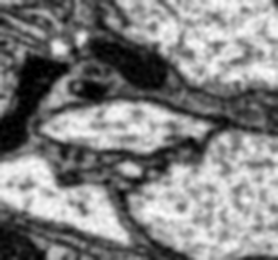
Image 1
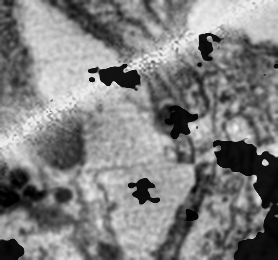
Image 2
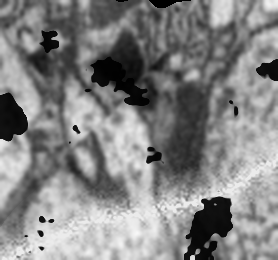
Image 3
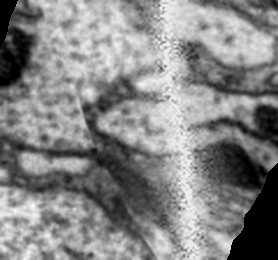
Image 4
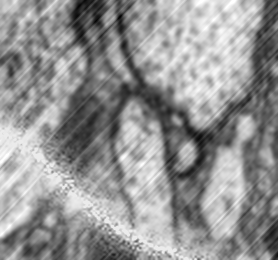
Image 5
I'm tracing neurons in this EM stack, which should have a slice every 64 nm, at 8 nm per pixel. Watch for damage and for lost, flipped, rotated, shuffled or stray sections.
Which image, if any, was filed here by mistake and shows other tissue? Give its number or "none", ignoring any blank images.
2

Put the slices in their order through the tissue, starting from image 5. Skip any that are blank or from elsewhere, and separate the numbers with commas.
5, 4, 3, 1

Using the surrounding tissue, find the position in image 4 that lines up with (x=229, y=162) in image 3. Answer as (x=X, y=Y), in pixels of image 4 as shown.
(x=102, y=252)

